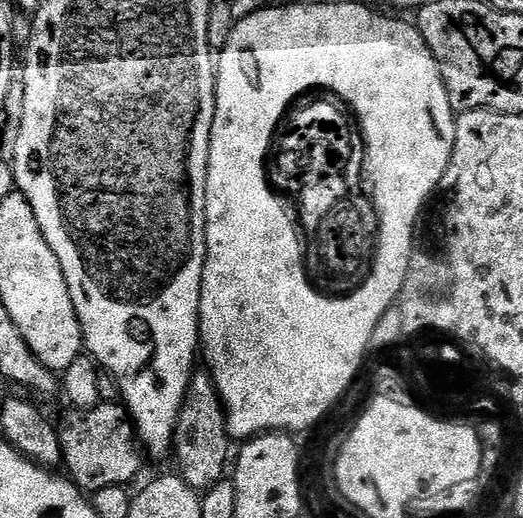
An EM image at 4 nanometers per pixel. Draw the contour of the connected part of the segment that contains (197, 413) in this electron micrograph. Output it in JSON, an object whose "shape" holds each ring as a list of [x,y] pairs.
{"shape":[[[195,373],[191,377],[186,399],[182,402],[182,411],[178,414],[178,428],[176,431],[176,455],[178,454],[177,473],[194,491],[205,492],[209,490],[217,482],[223,481],[225,474],[222,473],[225,470],[227,473],[228,463],[232,458],[230,445],[232,445],[232,439],[230,431],[226,429],[226,412],[222,409],[222,397],[218,395],[218,390],[214,386],[209,373]]]}

